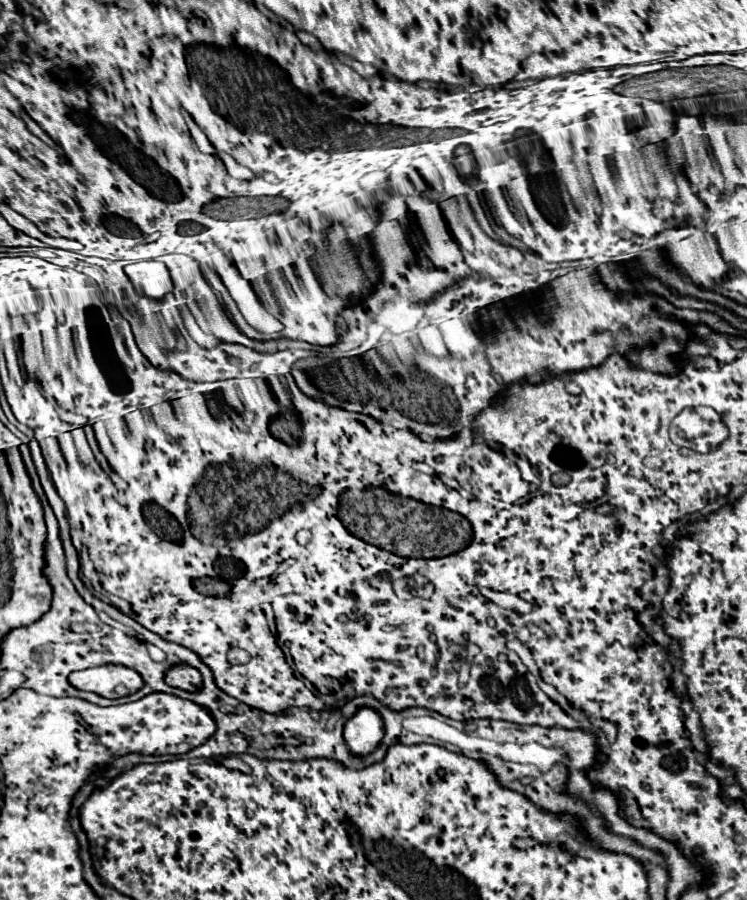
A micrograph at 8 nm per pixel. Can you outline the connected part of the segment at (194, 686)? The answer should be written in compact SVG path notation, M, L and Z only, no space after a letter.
M178 663L178 665L172 665L166 675L164 675L164 681L172 687L178 687L178 689L186 689L186 691L198 691L200 689L200 683L202 683L202 675L198 669L194 667L188 667L184 663Z

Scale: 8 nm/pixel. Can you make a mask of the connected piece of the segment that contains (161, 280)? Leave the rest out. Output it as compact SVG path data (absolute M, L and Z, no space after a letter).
M138 261L124 267L128 279L140 295L162 299L172 291L172 279L164 263L160 261Z

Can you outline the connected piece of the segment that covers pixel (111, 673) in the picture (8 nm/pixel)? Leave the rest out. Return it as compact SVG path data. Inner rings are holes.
M102 665L102 667L90 667L84 671L74 671L68 681L82 691L92 691L98 693L102 697L122 697L122 695L130 695L134 691L138 691L144 681L142 677L124 665ZM118 687L124 687L118 689Z

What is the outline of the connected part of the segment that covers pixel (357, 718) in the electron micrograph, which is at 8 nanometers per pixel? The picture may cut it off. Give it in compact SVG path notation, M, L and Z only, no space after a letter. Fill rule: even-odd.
M360 707L344 723L344 739L352 747L354 755L366 755L374 751L384 737L382 715L372 707Z

